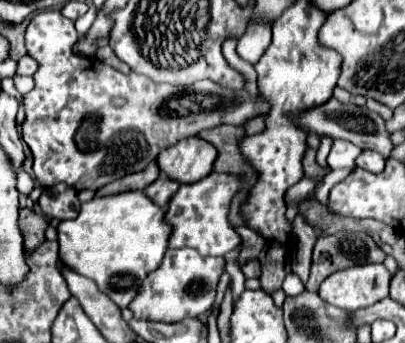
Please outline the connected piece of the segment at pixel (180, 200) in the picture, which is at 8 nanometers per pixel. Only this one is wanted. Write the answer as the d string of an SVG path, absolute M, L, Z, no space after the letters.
M210 173L204 179L182 185L176 195L170 199L166 207L166 223L172 227L172 235L168 237L168 249L180 249L180 247L192 247L200 251L204 257L220 257L234 249L240 243L240 237L228 223L228 207L230 199L240 187L240 179L234 175L222 175L222 173Z

